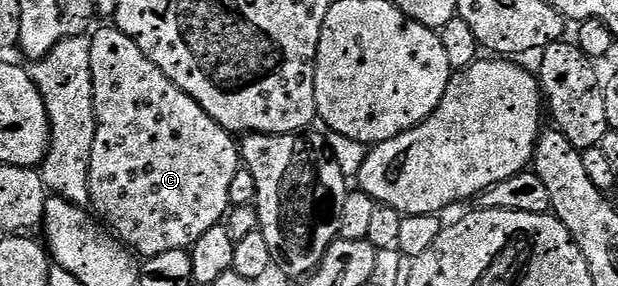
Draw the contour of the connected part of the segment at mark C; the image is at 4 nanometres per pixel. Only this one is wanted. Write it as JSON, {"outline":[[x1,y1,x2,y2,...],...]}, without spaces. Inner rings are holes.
{"outline":[[105,24,102,30,96,30,89,38,93,107,97,121,90,156,92,213,142,259,172,250,188,251,211,228,222,225,231,210,231,180,243,166,238,143,234,135,211,120,187,92,167,80,167,76,143,56,139,44,135,44,131,36,113,24]]}

